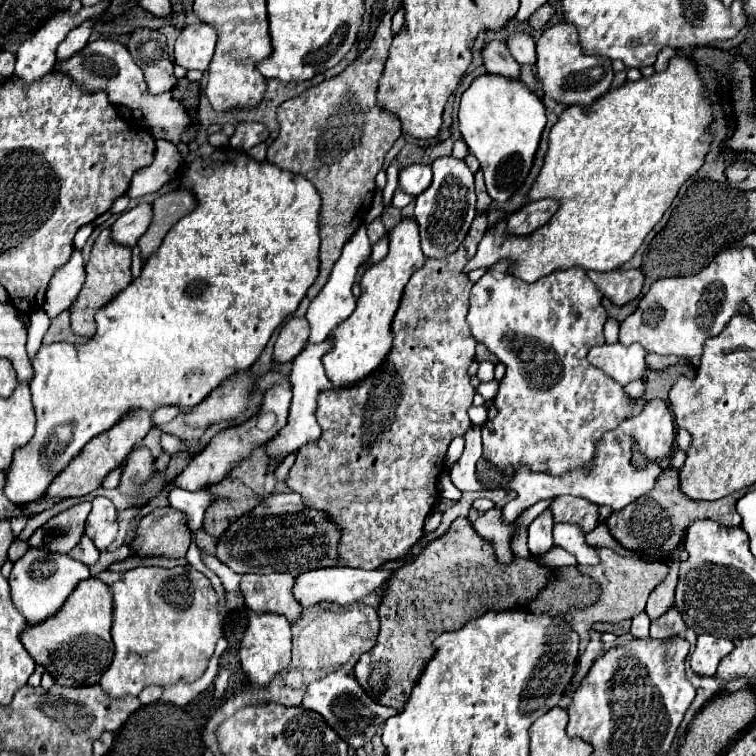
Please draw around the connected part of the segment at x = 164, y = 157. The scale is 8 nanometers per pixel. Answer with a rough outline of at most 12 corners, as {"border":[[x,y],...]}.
{"border":[[157,140],[149,168],[135,172],[127,196],[161,190],[183,168],[175,144]]}

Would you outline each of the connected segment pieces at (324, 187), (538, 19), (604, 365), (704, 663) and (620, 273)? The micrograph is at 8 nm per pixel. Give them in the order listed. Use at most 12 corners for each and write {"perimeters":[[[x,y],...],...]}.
{"perimeters":[[[381,18],[339,76],[277,108],[267,162],[323,202],[325,284],[401,136],[377,104],[393,40]],[[543,6],[529,18],[535,30],[551,18],[553,10]],[[603,344],[589,362],[619,384],[643,378],[645,348]],[[699,636],[691,668],[699,676],[713,676],[733,642]],[[639,270],[587,272],[615,306],[635,300],[643,288]]]}

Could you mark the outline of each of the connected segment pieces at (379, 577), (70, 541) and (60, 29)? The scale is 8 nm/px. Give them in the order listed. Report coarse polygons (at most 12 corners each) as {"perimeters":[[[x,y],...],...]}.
{"perimeters":[[[321,568],[303,572],[293,594],[353,604],[381,590],[391,570]],[[91,502],[59,512],[29,546],[67,554],[81,540]],[[105,1],[47,20],[17,52],[13,76],[31,84],[51,72],[57,44]]]}

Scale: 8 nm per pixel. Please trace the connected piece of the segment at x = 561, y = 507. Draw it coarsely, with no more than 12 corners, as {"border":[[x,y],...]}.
{"border":[[559,496],[549,506],[553,522],[577,524],[589,534],[597,506]]}

